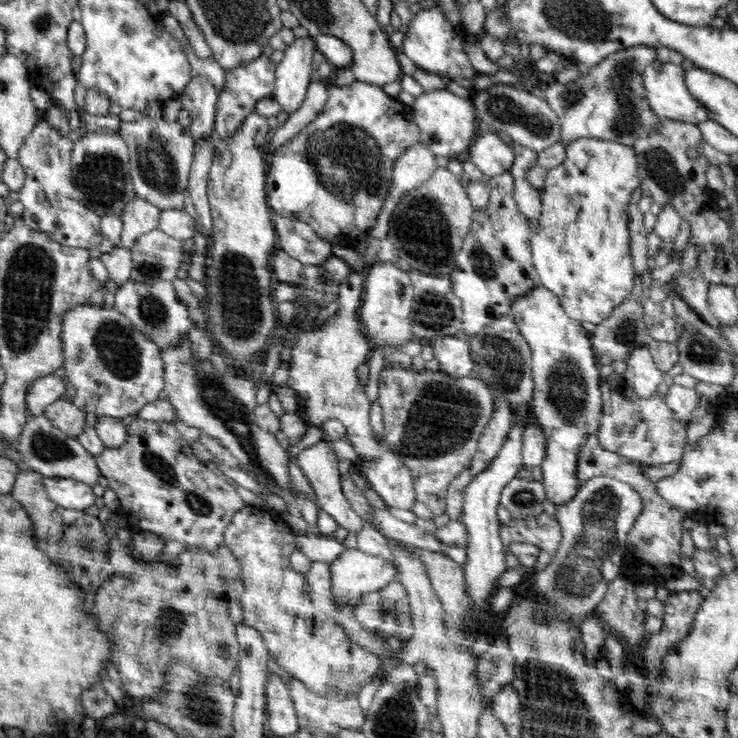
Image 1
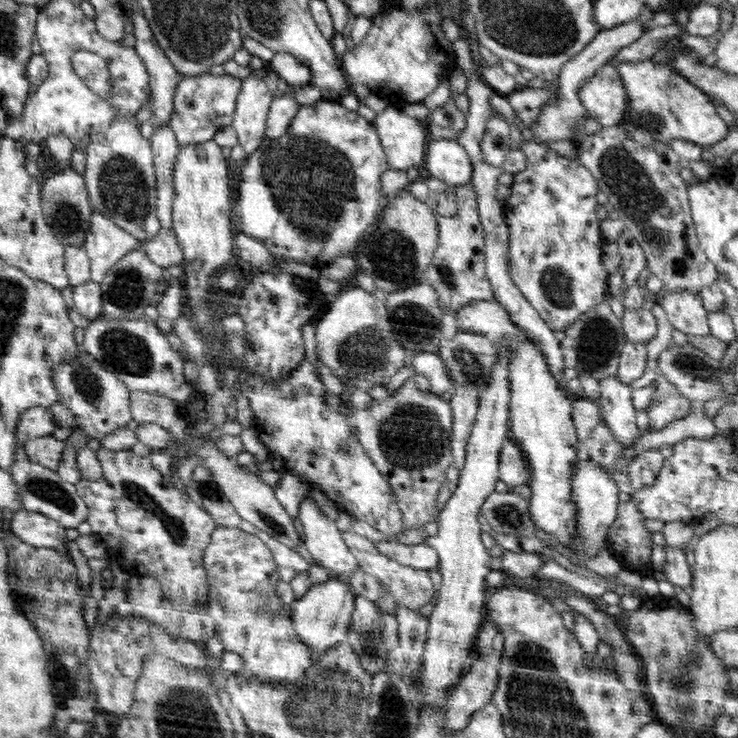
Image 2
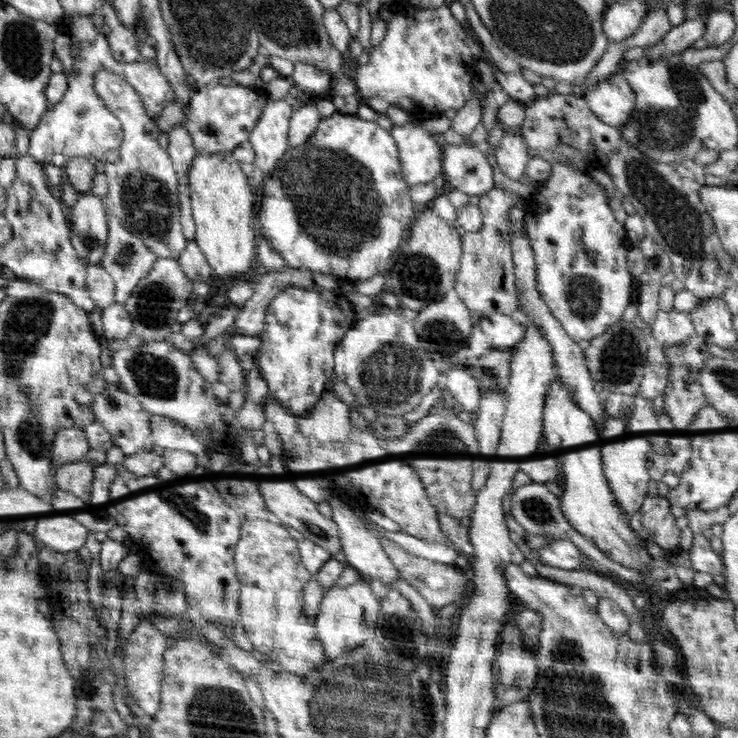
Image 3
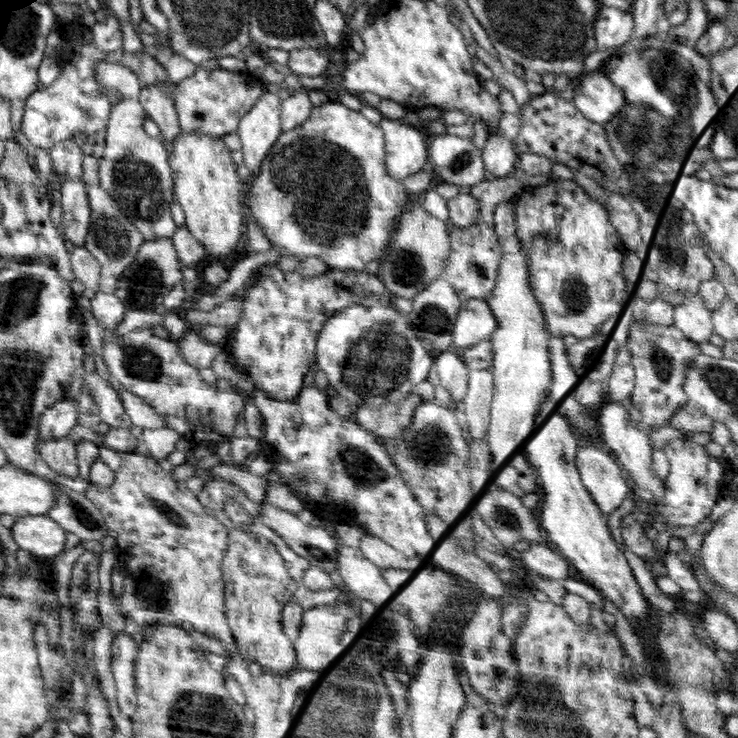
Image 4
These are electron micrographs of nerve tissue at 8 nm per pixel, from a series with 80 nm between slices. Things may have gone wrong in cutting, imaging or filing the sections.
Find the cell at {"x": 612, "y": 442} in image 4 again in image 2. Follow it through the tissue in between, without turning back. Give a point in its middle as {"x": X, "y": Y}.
{"x": 619, "y": 414}

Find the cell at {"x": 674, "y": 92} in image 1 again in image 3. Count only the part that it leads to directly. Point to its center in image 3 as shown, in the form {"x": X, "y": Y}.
{"x": 614, "y": 101}

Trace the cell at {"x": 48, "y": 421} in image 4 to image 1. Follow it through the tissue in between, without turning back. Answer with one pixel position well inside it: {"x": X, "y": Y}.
{"x": 49, "y": 389}

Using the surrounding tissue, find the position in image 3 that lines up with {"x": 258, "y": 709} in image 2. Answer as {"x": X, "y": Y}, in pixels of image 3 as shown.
{"x": 289, "y": 710}

